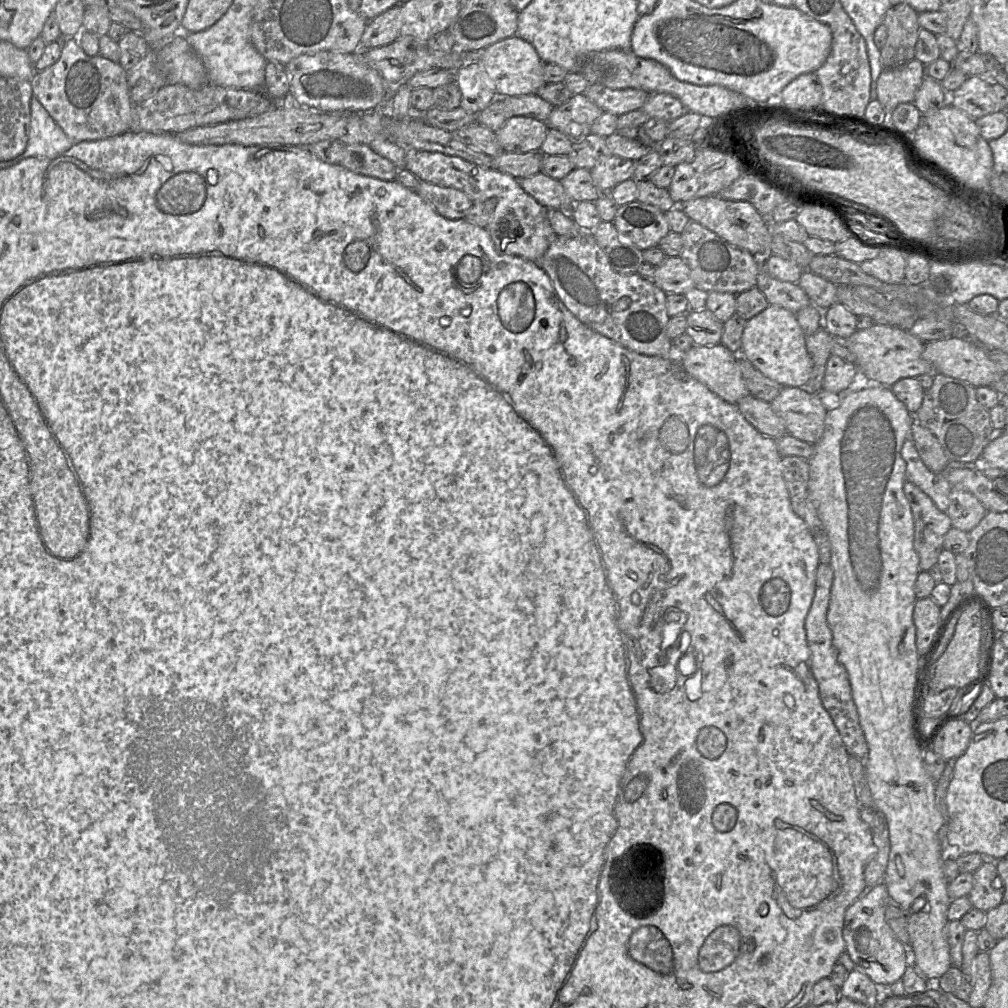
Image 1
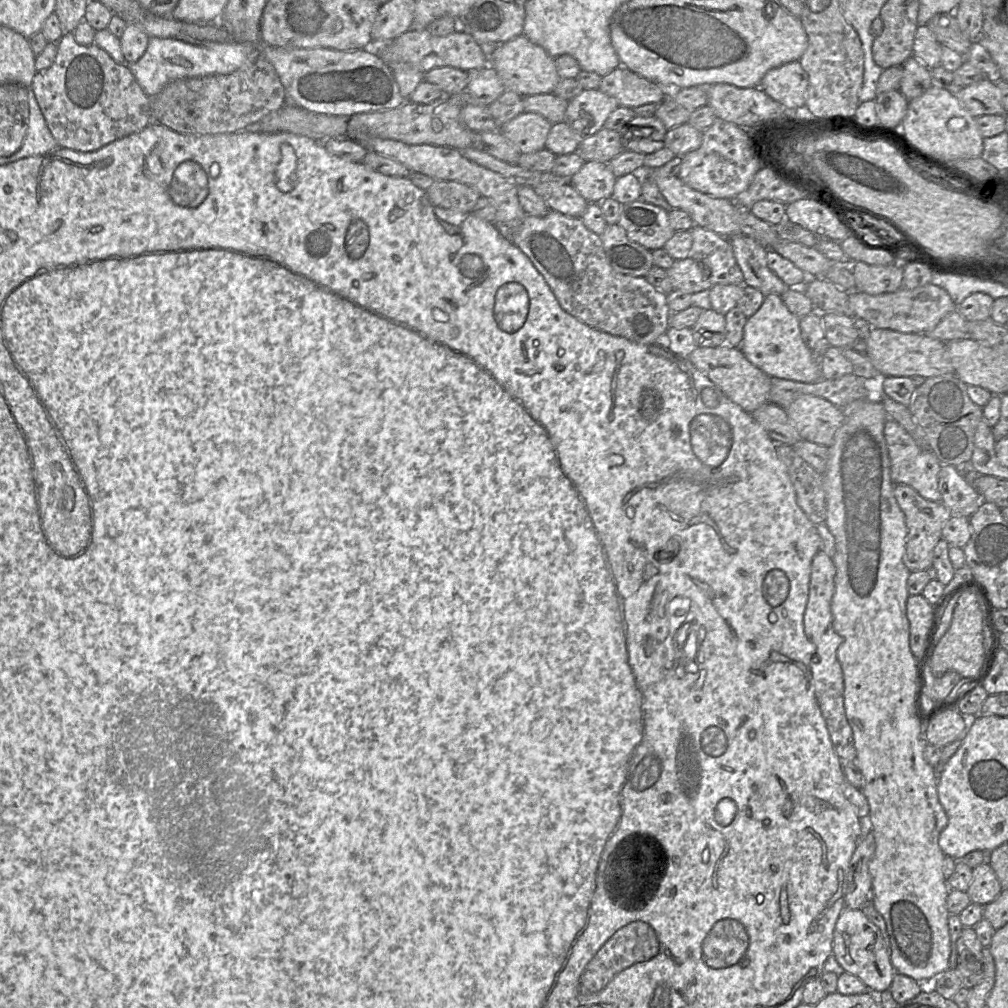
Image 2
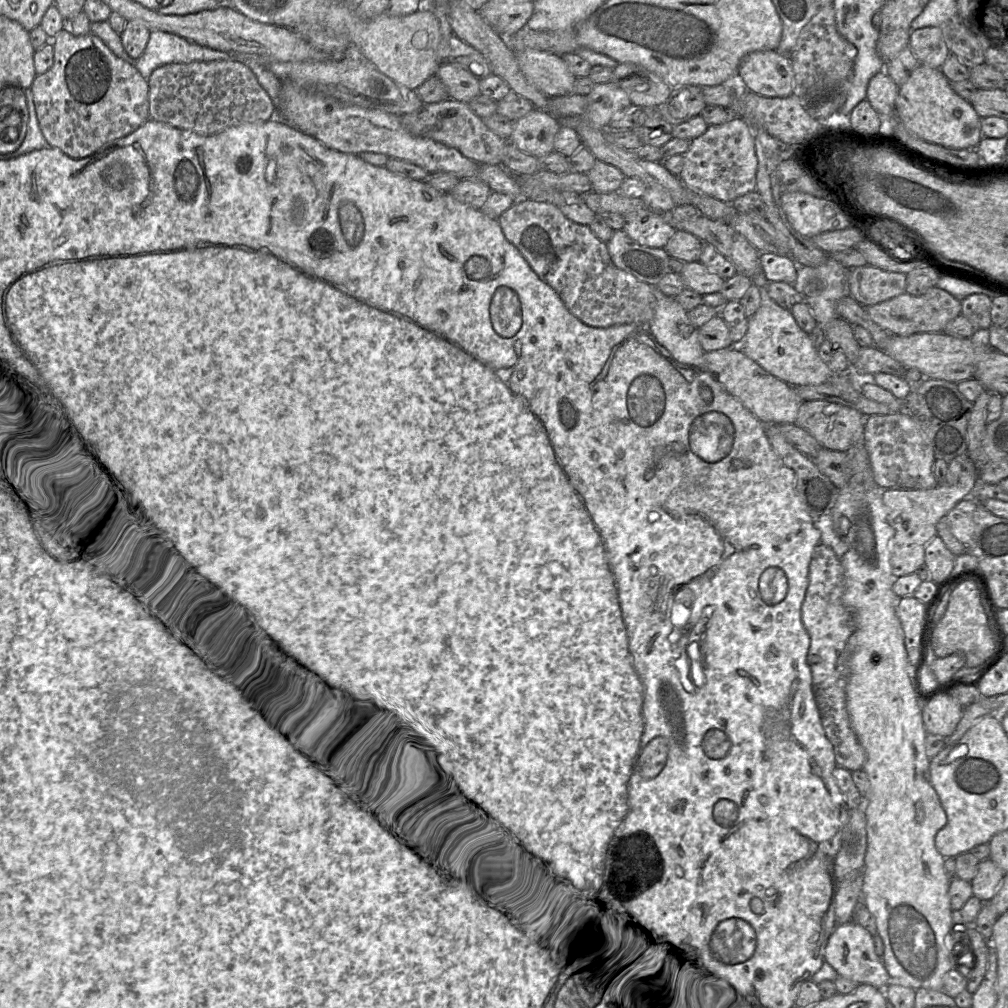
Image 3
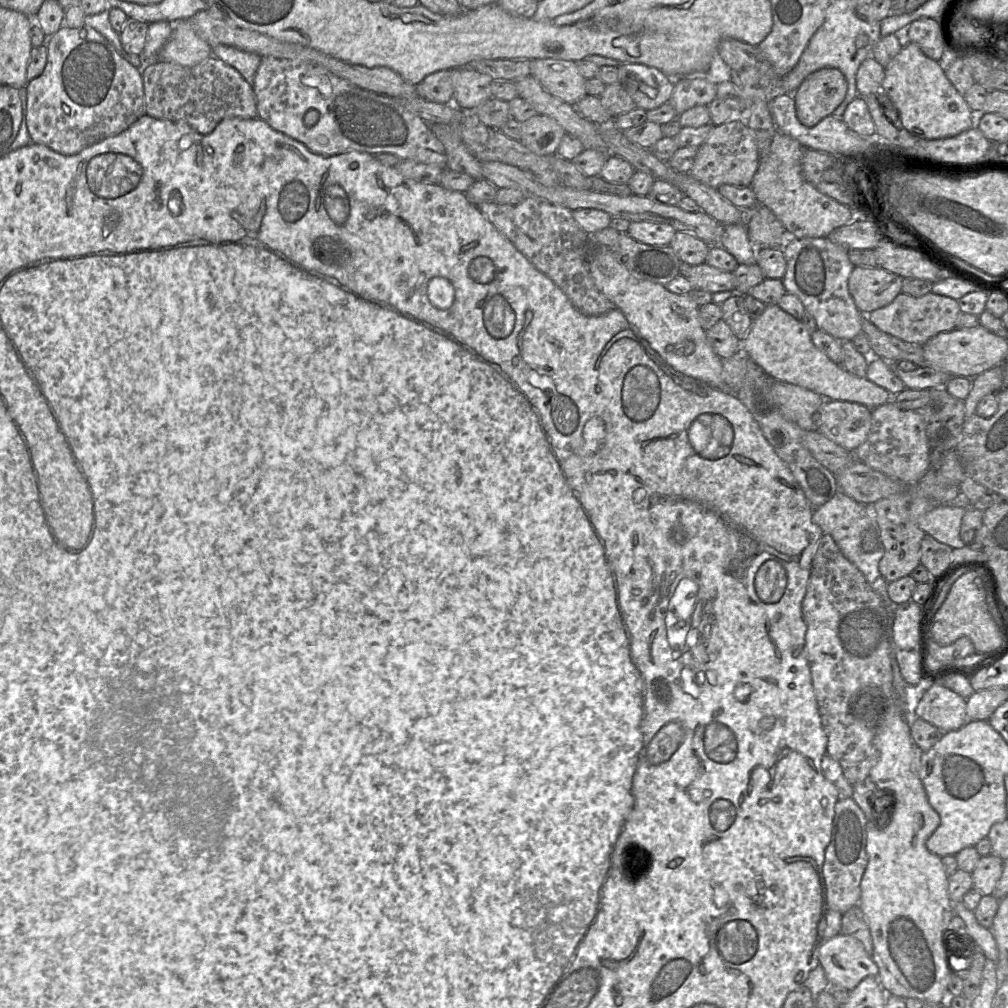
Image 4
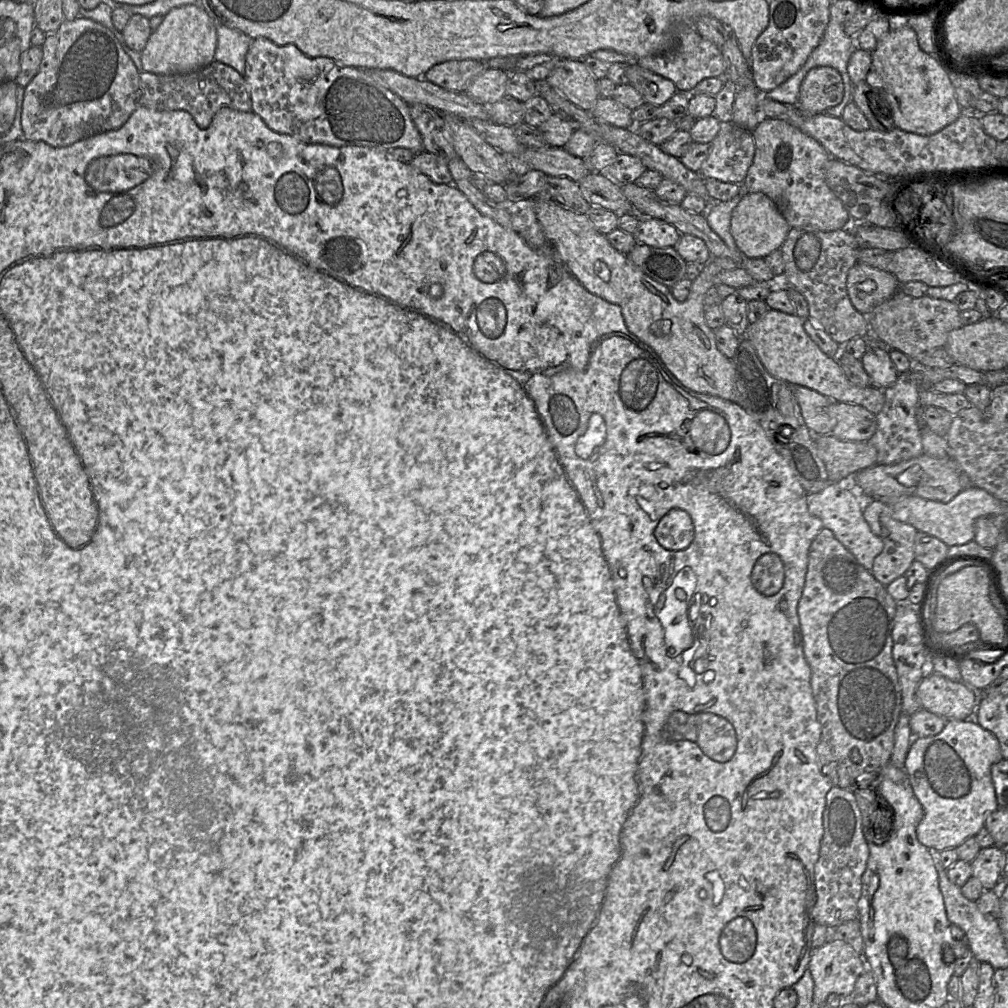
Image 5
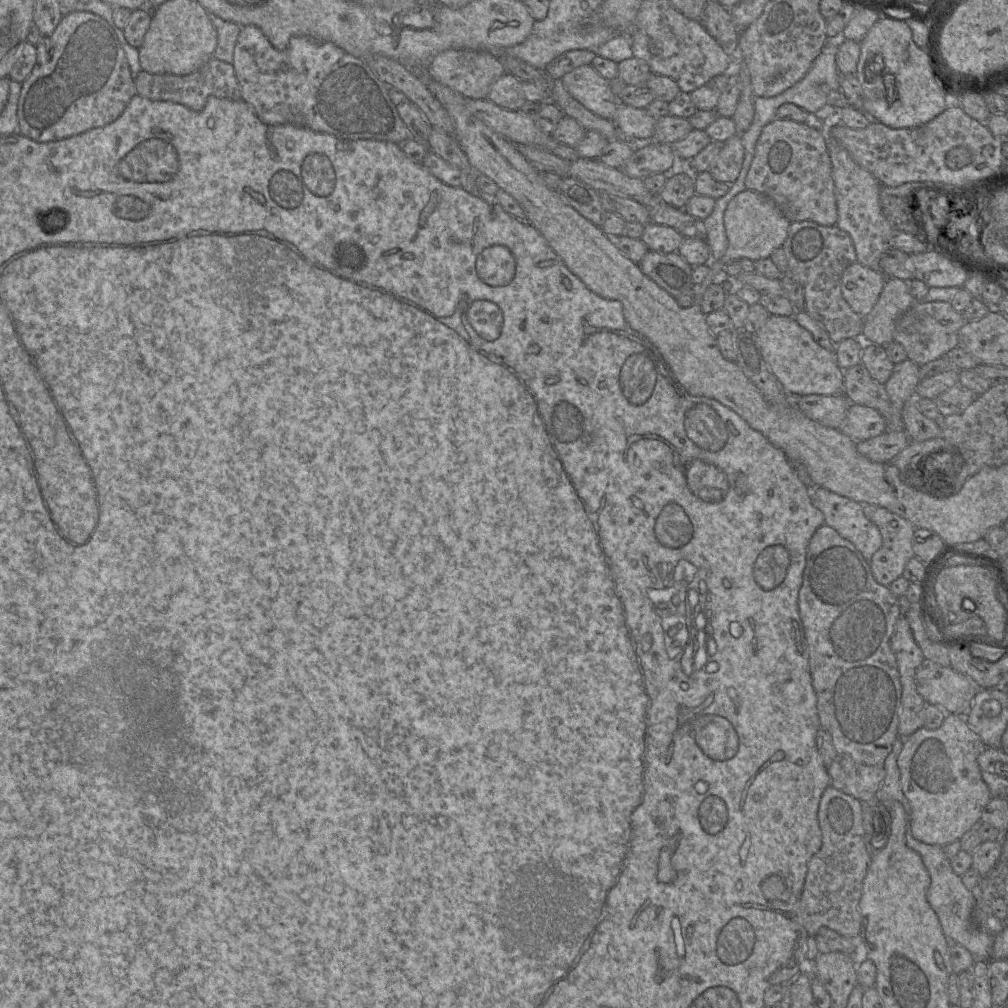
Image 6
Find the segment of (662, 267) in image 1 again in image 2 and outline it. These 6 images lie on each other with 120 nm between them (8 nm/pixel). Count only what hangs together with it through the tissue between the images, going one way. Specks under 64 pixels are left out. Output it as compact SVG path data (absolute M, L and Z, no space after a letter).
M690 257L675 260L666 272L673 288L686 293L693 294L713 286L698 262Z

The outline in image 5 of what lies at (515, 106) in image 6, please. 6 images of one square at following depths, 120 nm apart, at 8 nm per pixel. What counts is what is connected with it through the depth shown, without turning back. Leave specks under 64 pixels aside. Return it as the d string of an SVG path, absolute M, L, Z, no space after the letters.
M488 67L470 83L465 93L482 104L498 102L507 97L509 77L507 71Z

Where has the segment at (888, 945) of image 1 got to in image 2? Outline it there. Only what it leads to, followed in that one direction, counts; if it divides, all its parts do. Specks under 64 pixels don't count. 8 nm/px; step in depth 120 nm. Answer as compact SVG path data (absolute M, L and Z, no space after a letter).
M844 907L834 929L832 953L844 971L859 978L869 991L880 994L889 990L896 971L879 928L860 909Z

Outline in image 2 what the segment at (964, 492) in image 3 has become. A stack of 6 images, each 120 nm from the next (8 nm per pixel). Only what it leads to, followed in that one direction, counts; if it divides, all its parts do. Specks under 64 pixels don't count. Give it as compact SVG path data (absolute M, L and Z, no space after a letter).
M897 484L894 488L895 498L905 515L907 536L903 562L910 570L925 571L932 567L936 544L942 538L942 529L952 517L943 502L934 502L923 498L915 489L906 484Z

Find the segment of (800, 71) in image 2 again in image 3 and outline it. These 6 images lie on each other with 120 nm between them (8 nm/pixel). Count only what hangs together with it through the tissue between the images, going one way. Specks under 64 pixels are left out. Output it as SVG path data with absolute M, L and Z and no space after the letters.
M777 50L754 51L741 60L738 75L744 80L748 91L765 97L788 97L794 89L794 72L788 54Z

